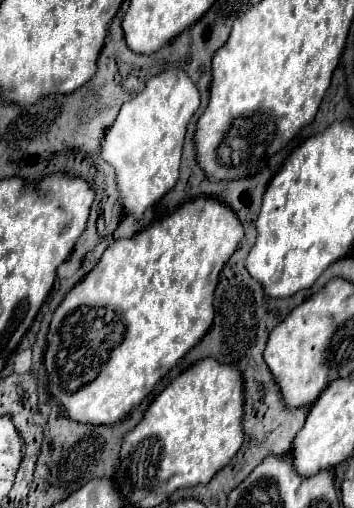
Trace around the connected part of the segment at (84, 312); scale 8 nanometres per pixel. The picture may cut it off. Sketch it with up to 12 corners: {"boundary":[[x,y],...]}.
{"boundary":[[199,196],[115,240],[43,356],[115,424],[209,330],[243,228]]}

